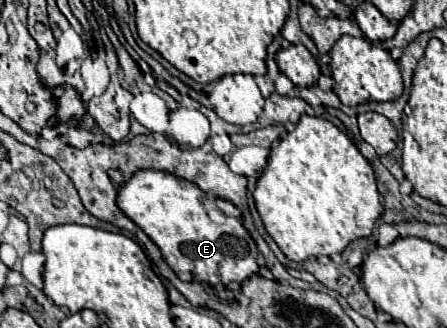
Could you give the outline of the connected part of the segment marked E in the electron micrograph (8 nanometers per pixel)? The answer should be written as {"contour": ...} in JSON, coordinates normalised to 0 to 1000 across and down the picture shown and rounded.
{"contour":[[[309,518],[268,573],[260,622],[340,726],[358,756],[362,787],[412,860],[438,854],[474,872],[510,869],[515,860],[546,860],[577,829],[577,768],[555,701],[523,659],[510,659],[501,683],[474,677],[465,646],[479,634],[479,610],[434,555],[358,518]]]}

